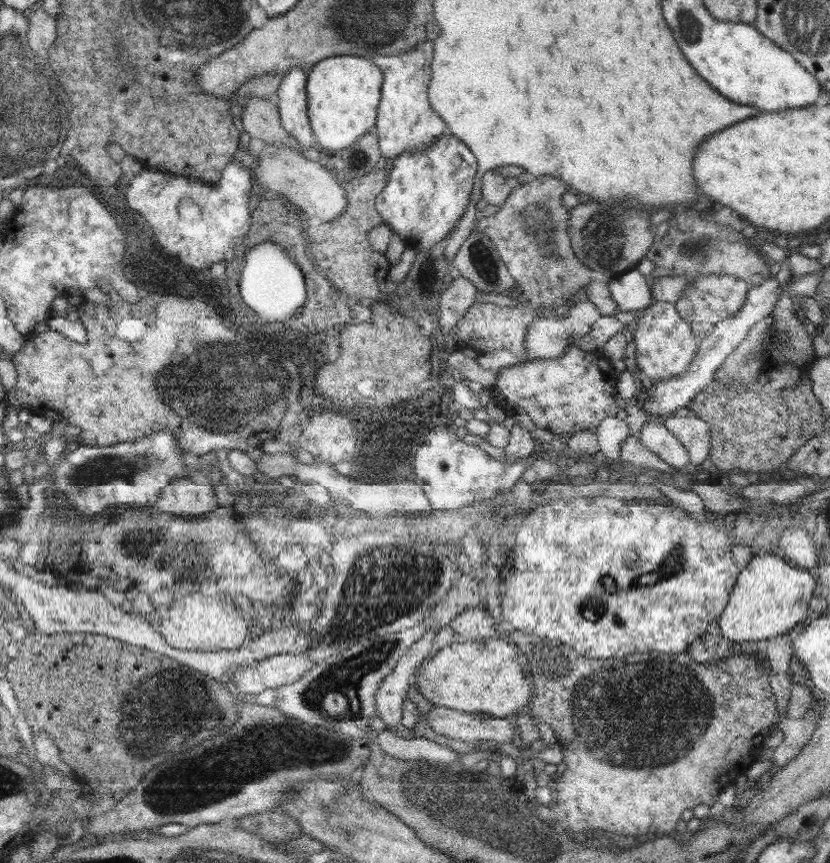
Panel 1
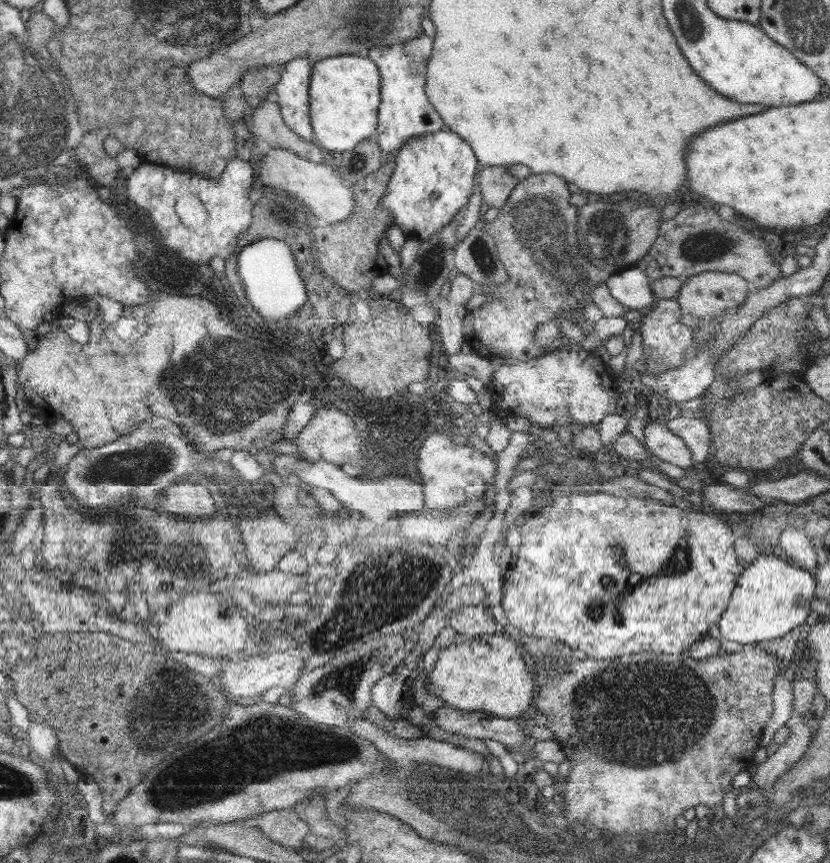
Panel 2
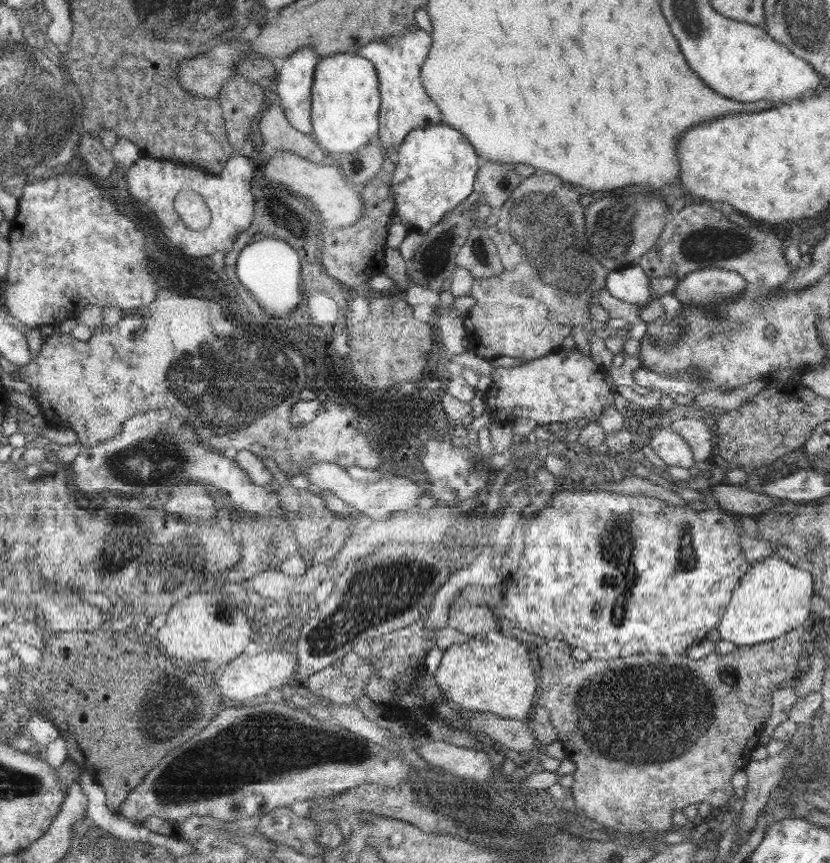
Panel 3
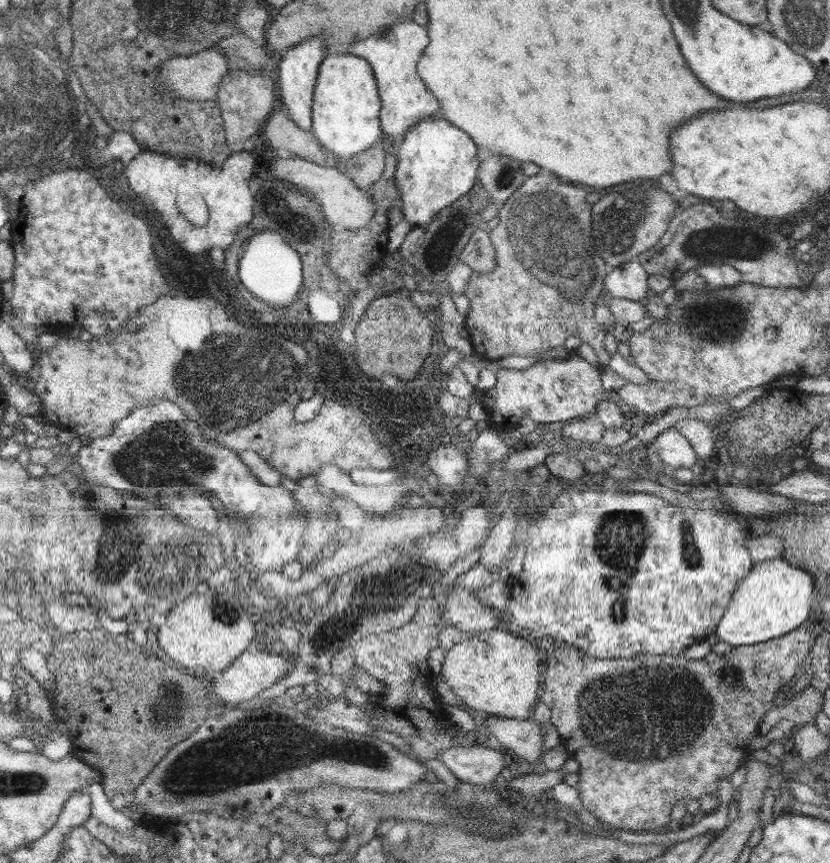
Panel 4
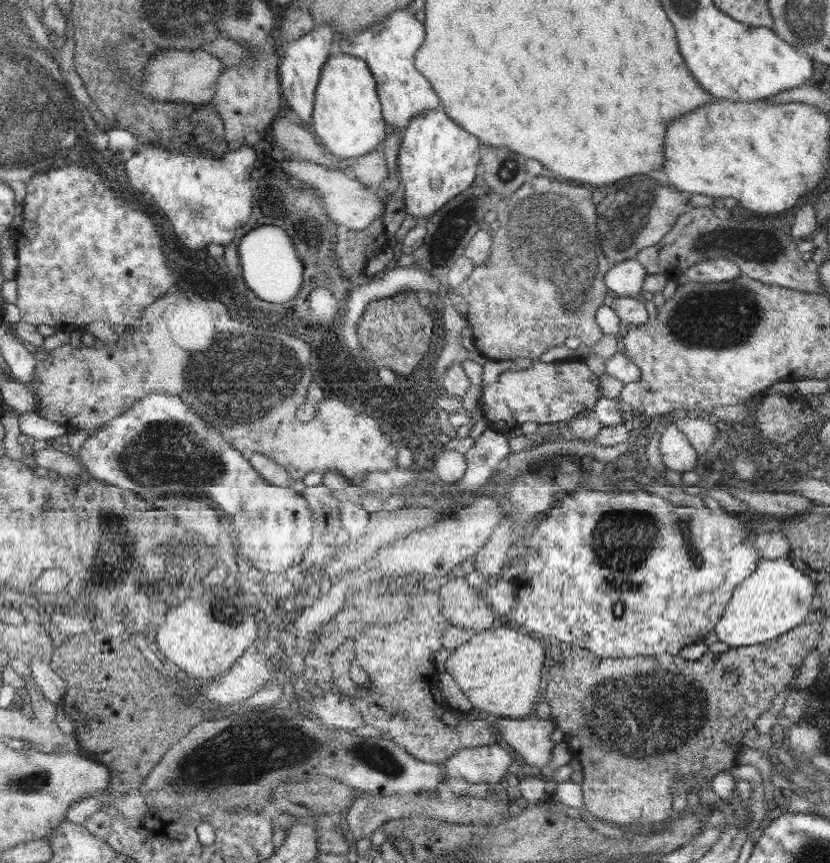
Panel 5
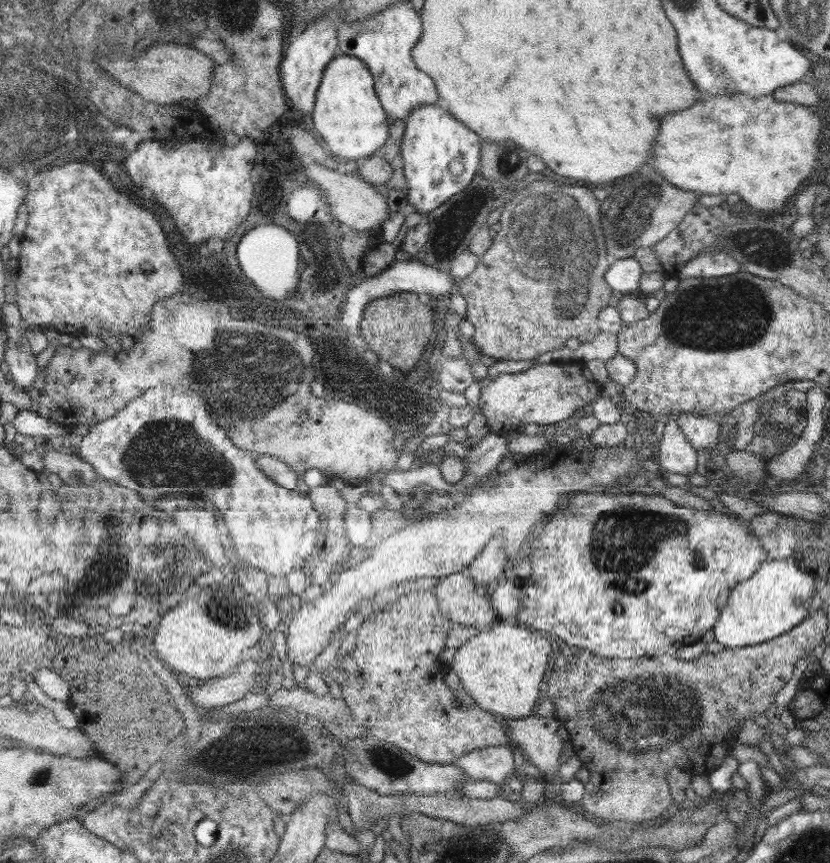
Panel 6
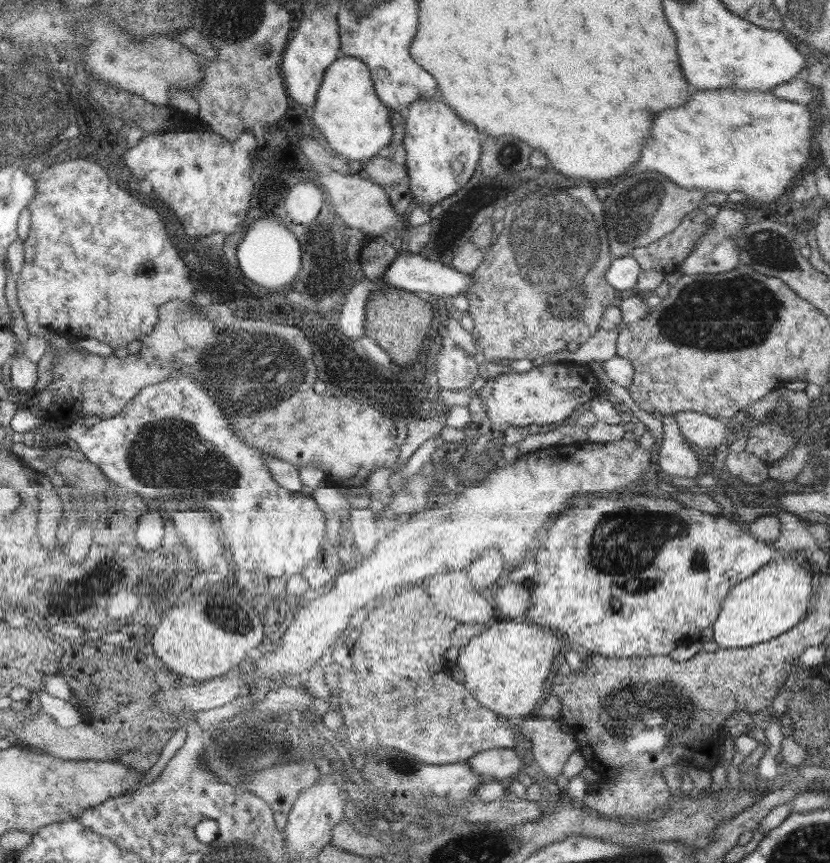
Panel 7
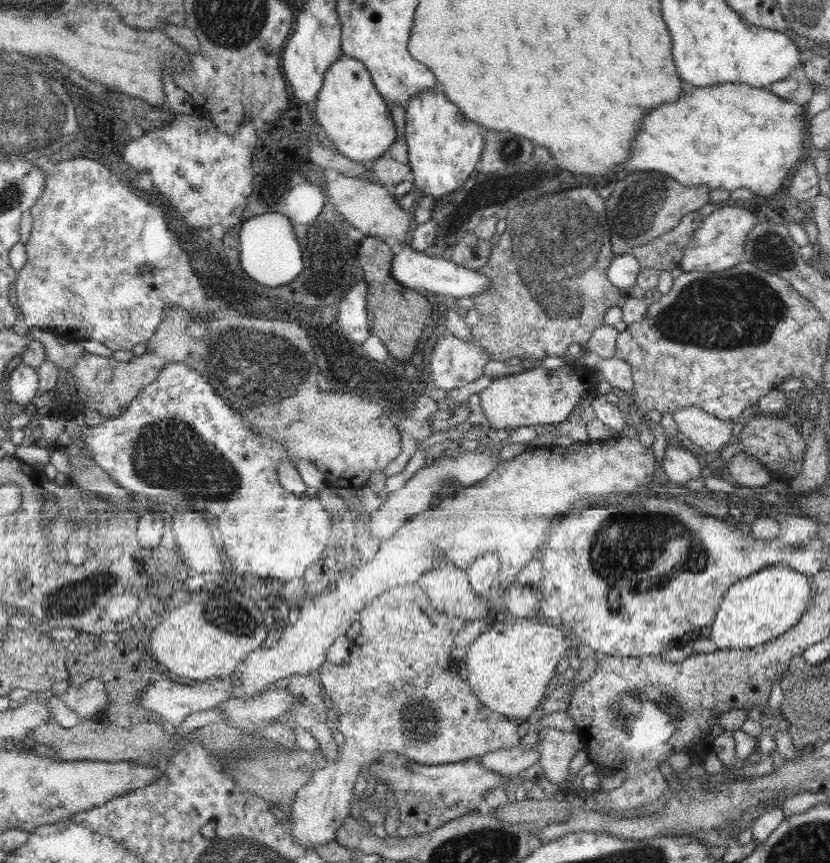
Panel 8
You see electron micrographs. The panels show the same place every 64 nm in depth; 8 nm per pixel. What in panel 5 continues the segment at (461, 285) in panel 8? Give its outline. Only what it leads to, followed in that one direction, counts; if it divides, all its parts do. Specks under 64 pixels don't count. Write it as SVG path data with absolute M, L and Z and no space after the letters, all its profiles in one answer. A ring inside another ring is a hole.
M394 267L383 274L373 276L365 284L359 285L347 296L346 324L359 324L364 309L372 300L387 299L399 291L413 291L431 294L438 291L443 280L438 280L420 267Z

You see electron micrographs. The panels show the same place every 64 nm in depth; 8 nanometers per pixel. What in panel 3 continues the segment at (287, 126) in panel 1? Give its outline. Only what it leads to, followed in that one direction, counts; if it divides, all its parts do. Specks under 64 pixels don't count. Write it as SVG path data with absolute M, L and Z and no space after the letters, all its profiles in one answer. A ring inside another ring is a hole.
M306 47L292 52L285 61L279 62L278 72L272 90L276 94L277 103L282 106L287 120L293 128L299 132L312 134L311 124L311 89L314 83L314 72L321 60L313 48Z

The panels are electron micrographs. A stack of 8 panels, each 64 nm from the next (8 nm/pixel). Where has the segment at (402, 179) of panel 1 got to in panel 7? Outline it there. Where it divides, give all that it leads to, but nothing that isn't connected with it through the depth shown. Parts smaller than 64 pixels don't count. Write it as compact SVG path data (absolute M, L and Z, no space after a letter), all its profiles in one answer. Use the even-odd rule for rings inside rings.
M439 96L432 98L432 99L420 99L415 100L413 103L410 103L410 106L406 109L405 115L404 115L405 121L406 121L406 128L405 128L405 134L403 138L403 146L406 151L406 172L408 173L408 179L409 187L411 192L413 193L413 206L414 205L424 205L428 203L428 205L433 206L434 204L437 204L440 200L444 200L446 197L453 195L454 192L458 192L458 189L462 188L469 180L470 177L474 174L474 171L479 166L479 160L481 157L481 148L483 143L483 135L481 132L479 132L472 124L467 123L464 120L461 120L456 112L454 112L454 109L450 107L450 105L447 105L444 100L440 99Z

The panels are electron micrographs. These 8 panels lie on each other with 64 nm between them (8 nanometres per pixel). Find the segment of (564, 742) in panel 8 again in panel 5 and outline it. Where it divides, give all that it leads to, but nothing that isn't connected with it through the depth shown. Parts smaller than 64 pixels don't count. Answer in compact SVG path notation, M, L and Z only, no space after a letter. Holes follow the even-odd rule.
M532 714L524 719L510 717L492 718L501 743L520 756L525 768L542 769L548 766L554 750L552 732L557 728L551 719L542 719Z

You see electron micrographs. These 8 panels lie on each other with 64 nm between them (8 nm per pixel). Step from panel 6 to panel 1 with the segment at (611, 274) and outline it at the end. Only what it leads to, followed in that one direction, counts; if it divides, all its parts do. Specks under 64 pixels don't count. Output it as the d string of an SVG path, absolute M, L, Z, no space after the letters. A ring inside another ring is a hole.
M634 268L606 281L610 296L618 304L618 309L640 314L654 301L648 280L649 278Z

